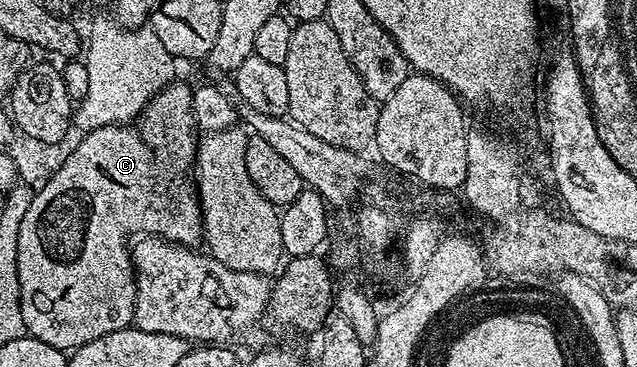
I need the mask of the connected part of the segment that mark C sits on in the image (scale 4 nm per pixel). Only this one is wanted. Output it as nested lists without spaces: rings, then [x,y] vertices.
[[[173,83],[167,85],[161,93],[149,100],[148,106],[138,118],[138,124],[104,125],[100,129],[85,132],[84,138],[71,150],[67,150],[62,167],[54,171],[54,175],[44,186],[35,190],[30,207],[26,210],[18,227],[18,251],[16,266],[18,267],[18,287],[20,288],[20,306],[27,336],[38,339],[42,343],[50,343],[50,347],[74,351],[86,343],[94,343],[94,339],[102,339],[102,335],[110,335],[112,331],[122,331],[133,324],[136,315],[136,272],[132,270],[130,238],[133,235],[151,235],[163,237],[165,241],[175,241],[177,245],[189,247],[199,246],[204,237],[204,215],[201,198],[198,196],[198,185],[188,172],[193,172],[194,162],[198,157],[198,141],[192,138],[194,120],[192,116],[193,86]]]

